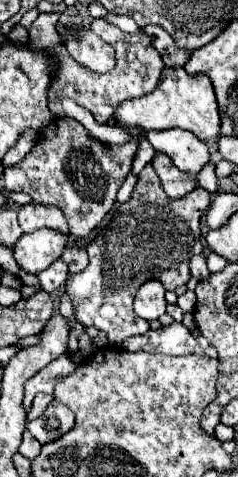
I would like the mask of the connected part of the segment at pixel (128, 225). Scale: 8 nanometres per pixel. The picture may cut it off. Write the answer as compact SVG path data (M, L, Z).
M147 164L137 178L131 200L119 204L107 226L87 246L89 266L67 278L65 294L71 298L77 322L105 332L111 346L121 346L125 338L145 334L149 322L143 322L133 312L135 292L149 280L159 280L165 290L175 290L189 282L189 260L203 252L201 216L209 204L211 196L201 186L183 198L169 198L155 170Z

